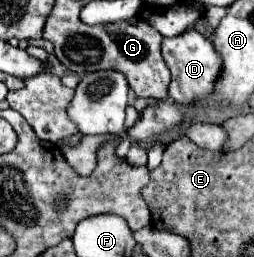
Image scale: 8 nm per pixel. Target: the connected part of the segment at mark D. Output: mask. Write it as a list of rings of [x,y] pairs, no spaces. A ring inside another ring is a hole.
[[[188,29],[176,37],[164,37],[162,57],[172,71],[168,99],[176,99],[180,103],[188,103],[188,99],[196,99],[196,95],[204,95],[204,91],[210,91],[212,83],[216,81],[216,75],[220,75],[220,55],[216,55],[212,43],[196,29]]]

